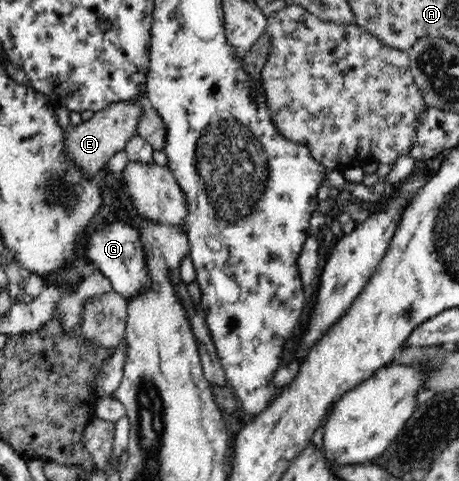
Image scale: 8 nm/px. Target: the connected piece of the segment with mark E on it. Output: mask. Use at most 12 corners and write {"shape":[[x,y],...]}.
{"shape":[[145,100],[115,101],[66,129],[87,178],[136,134]]}

